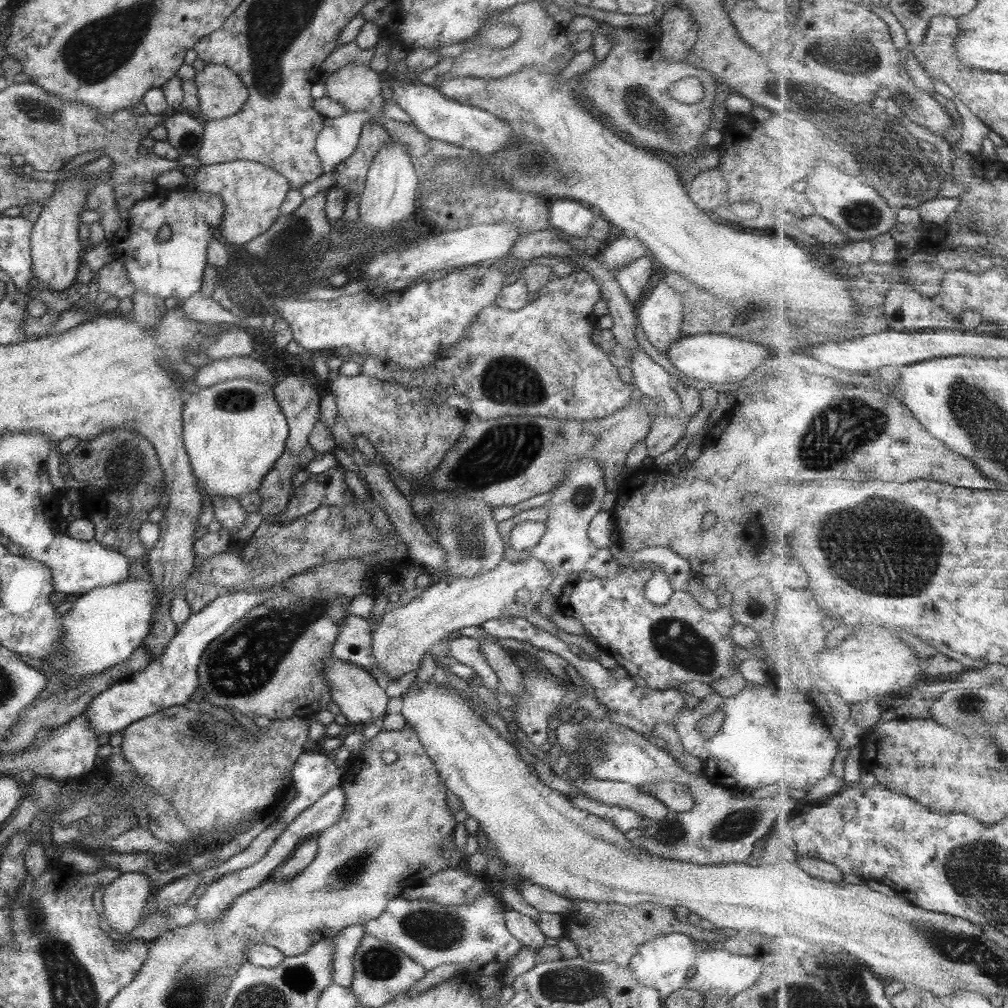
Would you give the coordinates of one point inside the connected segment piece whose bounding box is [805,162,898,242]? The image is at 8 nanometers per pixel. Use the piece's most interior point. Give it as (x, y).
(858, 210)

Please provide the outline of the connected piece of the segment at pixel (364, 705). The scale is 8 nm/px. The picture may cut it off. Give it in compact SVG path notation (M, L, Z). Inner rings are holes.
M333 655L323 660L323 681L329 691L330 700L339 708L339 712L345 717L346 722L369 722L369 720L381 720L385 715L385 704L388 697L385 691L375 682L369 671L347 664L342 660L335 660Z

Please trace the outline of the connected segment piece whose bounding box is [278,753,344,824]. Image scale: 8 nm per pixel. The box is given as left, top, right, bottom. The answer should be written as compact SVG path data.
M301 753L288 772L296 795L278 814L284 824L291 822L302 810L311 806L329 789L340 786L343 774L327 753Z

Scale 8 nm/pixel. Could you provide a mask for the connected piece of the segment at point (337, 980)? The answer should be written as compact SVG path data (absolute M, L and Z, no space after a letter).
M351 925L332 937L332 983L348 987L353 978L352 954L363 938L364 926Z

